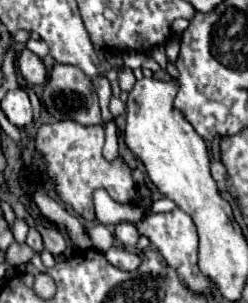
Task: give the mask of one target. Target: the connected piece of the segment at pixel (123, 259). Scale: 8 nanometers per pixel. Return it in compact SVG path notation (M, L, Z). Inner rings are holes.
M112 246L112 248L106 252L106 260L108 260L112 266L116 266L116 268L120 268L120 270L124 270L124 272L136 270L136 268L140 266L140 262L142 262L142 258L140 258L138 252L130 252L130 250L124 250L124 248L118 248L118 246Z

